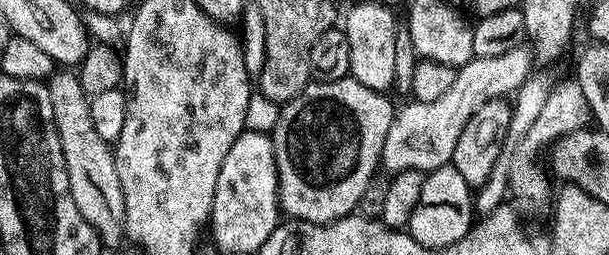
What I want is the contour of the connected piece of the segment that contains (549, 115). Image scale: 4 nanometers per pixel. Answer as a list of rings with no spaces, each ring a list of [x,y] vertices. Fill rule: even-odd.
[[[569,78],[565,82],[559,81],[552,87],[545,105],[535,119],[530,130],[527,131],[524,138],[513,146],[513,156],[511,158],[511,167],[509,167],[509,189],[510,195],[517,199],[515,201],[518,213],[520,215],[535,216],[543,211],[548,211],[553,200],[553,187],[549,182],[550,175],[546,167],[536,161],[537,152],[545,144],[550,145],[567,131],[582,129],[589,121],[591,115],[586,97],[583,96],[582,89],[579,88],[574,79]]]

